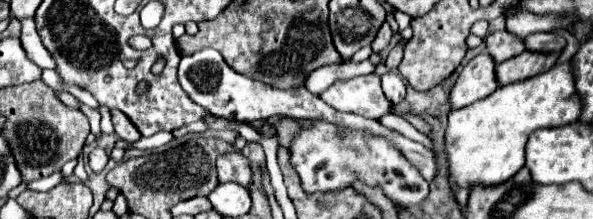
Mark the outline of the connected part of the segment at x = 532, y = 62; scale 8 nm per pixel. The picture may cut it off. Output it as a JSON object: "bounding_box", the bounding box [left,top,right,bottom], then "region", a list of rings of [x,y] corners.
{"bounding_box":[497,51,561,85],"region":[[[523,51],[521,55],[497,65],[497,81],[499,81],[499,85],[507,85],[507,83],[513,83],[519,79],[527,79],[527,77],[545,73],[557,63],[559,55],[561,53],[541,55],[535,51]]]}

